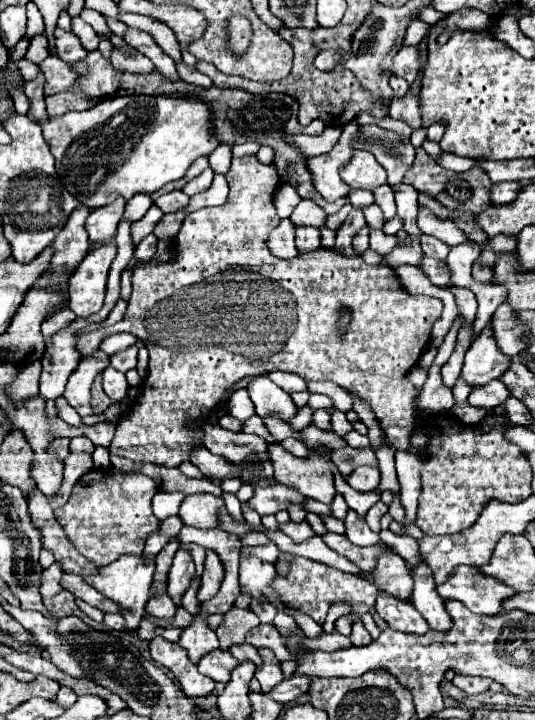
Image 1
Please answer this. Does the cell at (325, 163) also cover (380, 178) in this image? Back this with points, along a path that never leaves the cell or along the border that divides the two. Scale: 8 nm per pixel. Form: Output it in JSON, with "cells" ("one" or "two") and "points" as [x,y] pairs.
{"cells":"two","points":[[351,190],[348,184],[346,184],[342,180],[342,177],[340,176],[340,170],[349,162],[349,159],[352,159],[355,149]]}

